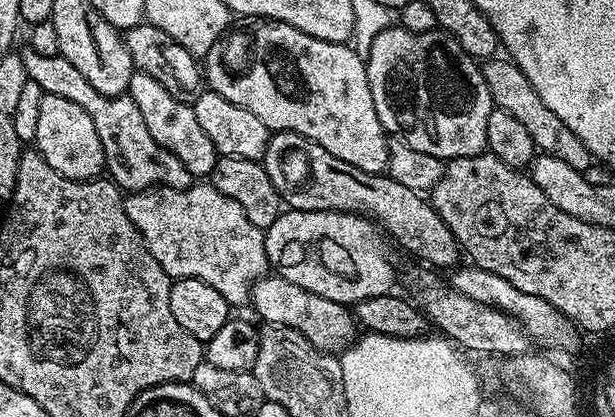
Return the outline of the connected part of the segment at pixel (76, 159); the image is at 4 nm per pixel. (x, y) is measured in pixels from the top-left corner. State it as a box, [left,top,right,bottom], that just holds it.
[33,94,106,179]

